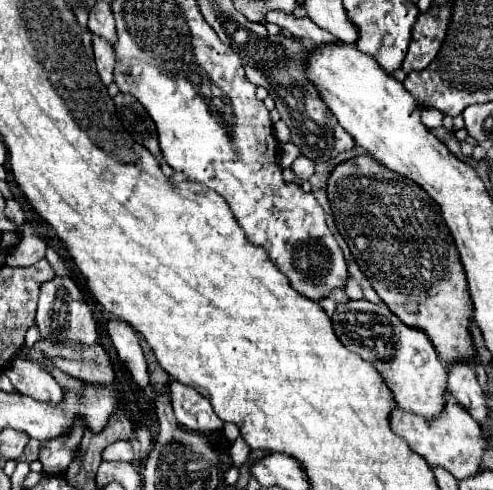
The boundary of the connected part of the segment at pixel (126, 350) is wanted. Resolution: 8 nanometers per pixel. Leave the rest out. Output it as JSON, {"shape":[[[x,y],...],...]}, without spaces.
{"shape":[[[109,320],[105,328],[107,328],[107,336],[111,338],[113,348],[117,350],[119,360],[125,364],[125,370],[131,374],[131,378],[135,380],[139,388],[147,388],[149,384],[147,362],[145,362],[135,330],[127,322],[119,322],[119,320]]]}

